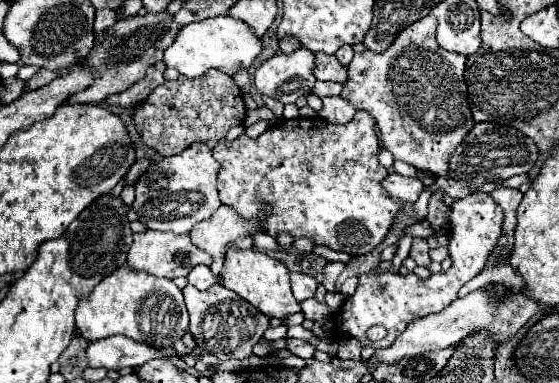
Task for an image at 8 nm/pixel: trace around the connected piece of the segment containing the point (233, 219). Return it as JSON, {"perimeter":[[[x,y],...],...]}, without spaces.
{"perimeter":[[[220,205],[218,211],[192,227],[190,237],[192,243],[204,251],[208,251],[214,257],[214,263],[210,265],[214,275],[220,275],[226,251],[230,247],[238,249],[252,249],[254,233],[264,233],[262,219],[244,219],[240,217],[232,207]]]}

